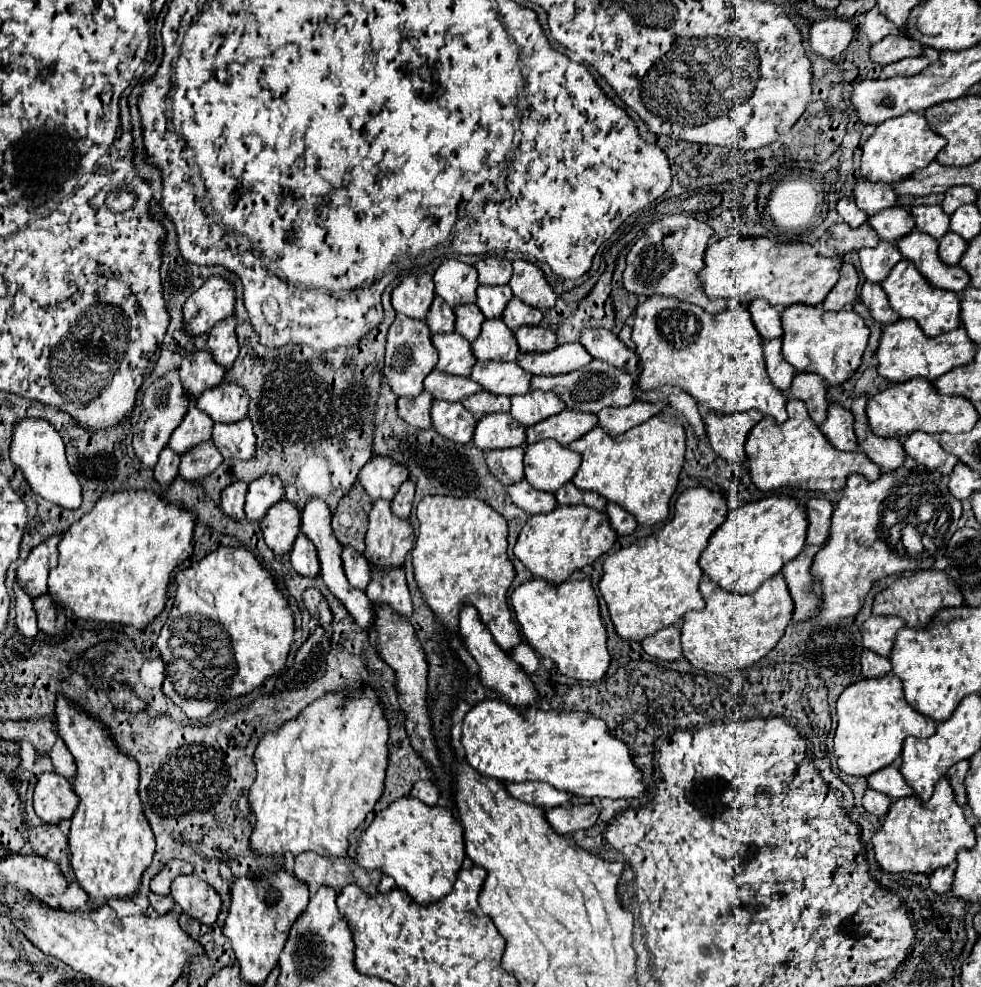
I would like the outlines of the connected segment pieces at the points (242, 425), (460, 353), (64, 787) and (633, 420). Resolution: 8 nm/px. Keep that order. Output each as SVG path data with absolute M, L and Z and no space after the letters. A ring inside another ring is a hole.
M244 417L234 425L214 425L212 441L224 457L252 459L256 451L256 435L252 431L252 421Z
M438 333L432 335L432 343L438 349L440 361L438 361L438 371L450 373L450 375L462 375L468 377L476 357L472 355L470 343L460 335L460 333Z
M44 773L38 779L34 787L34 811L44 823L58 825L64 819L70 819L76 805L78 797L68 779L58 773Z
M634 401L628 407L606 407L598 413L598 425L606 429L612 437L626 433L628 429L642 425L656 413L660 413L668 403L658 401L658 403L646 403L646 401Z

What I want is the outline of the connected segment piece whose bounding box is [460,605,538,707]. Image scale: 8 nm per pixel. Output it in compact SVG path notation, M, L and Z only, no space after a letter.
M466 605L460 611L460 635L462 635L462 641L464 641L466 651L478 663L478 667L480 667L480 679L482 679L482 683L488 689L502 693L504 699L508 699L508 703L512 703L514 707L522 707L522 705L524 707L530 707L530 705L534 705L538 701L538 693L536 693L530 677L526 673L522 673L520 671L520 665L514 663L514 659L496 645L496 641L492 639L490 631L478 619L478 611L472 605Z

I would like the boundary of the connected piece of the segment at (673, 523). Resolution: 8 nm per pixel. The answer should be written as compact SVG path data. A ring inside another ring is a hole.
M690 487L676 499L676 513L662 529L606 557L604 577L598 587L620 637L642 641L678 623L688 611L704 607L698 589L704 573L698 559L710 535L728 517L728 511L728 499L724 495L706 487Z

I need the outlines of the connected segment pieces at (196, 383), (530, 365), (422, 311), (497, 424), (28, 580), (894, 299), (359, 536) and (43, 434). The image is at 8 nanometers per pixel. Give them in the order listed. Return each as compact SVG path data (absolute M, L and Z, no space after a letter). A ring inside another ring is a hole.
M206 349L186 355L180 363L180 379L190 399L198 399L202 391L222 383L224 371L226 369L222 369L222 365L218 365Z
M580 343L558 345L546 353L518 353L518 365L532 375L560 375L588 365L592 357Z
M408 275L392 289L392 307L412 319L424 319L434 299L432 275Z
M490 413L478 421L472 443L482 451L520 447L526 443L526 429L510 413Z
M62 535L48 537L46 541L36 545L30 551L30 555L26 557L26 561L18 567L18 571L16 571L18 583L30 597L38 597L48 591L46 579L48 579L48 571L58 563L60 539L62 539Z
M902 259L890 275L880 283L882 289L886 291L892 309L902 317L902 319L914 319L928 337L936 337L940 333L952 331L960 325L960 299L956 293L932 287L926 277L914 267L912 261Z
M354 481L350 493L342 497L338 503L338 509L332 517L332 529L334 537L342 545L352 545L356 551L364 551L364 537L368 529L368 513L372 509L372 499L366 497L362 491L362 485Z
M24 419L14 427L12 445L10 445L10 459L14 465L18 465L30 483L32 491L64 509L78 509L82 503L80 483L78 477L70 471L70 465L66 461L64 443L58 431L46 423L44 419Z

